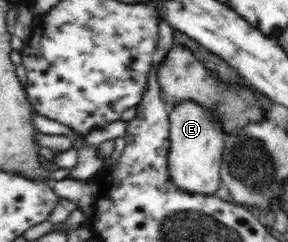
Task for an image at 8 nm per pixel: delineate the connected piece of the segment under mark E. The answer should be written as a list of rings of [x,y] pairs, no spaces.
[[[191,100],[169,109],[168,174],[178,189],[190,195],[215,195],[220,188],[220,162],[227,135],[212,110],[206,110]]]

